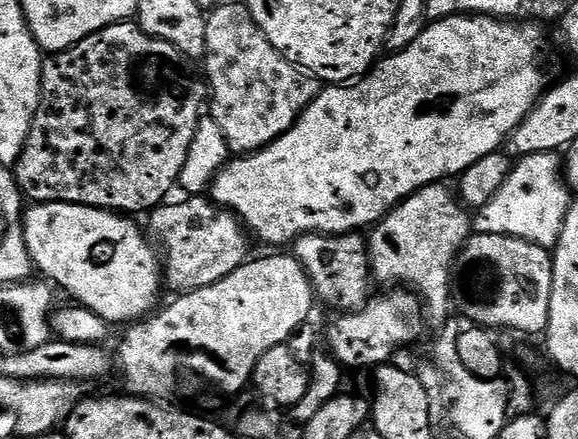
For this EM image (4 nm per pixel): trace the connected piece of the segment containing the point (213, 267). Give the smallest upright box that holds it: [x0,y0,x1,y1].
[148,195,251,294]

